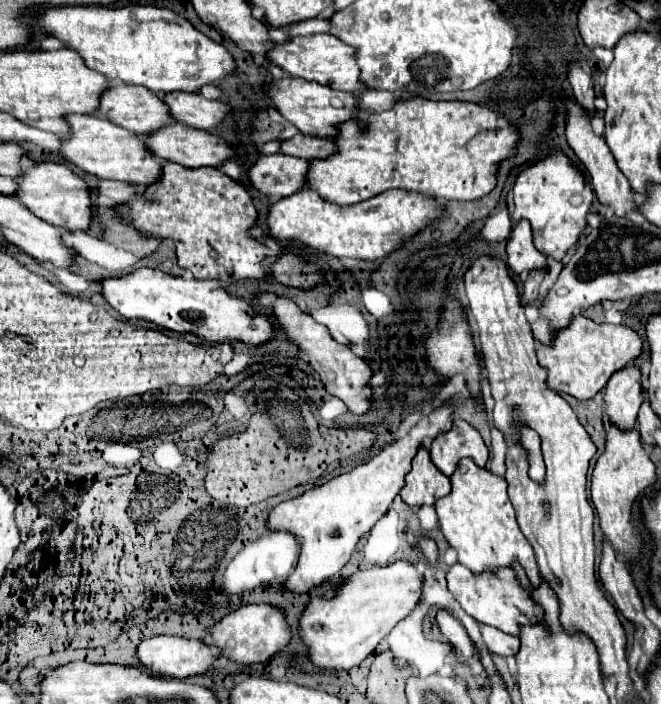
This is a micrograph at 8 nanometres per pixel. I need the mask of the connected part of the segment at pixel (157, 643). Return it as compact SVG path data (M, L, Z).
M153 636L149 640L143 640L137 648L137 658L141 660L141 666L149 670L155 676L165 678L189 678L195 674L207 672L221 656L221 650L213 644L207 644L203 640L191 640L181 636Z

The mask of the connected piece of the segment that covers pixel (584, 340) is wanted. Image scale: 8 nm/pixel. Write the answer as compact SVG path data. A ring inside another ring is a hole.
M575 316L567 332L555 336L551 348L537 348L539 364L547 370L547 386L557 394L569 394L577 400L591 400L603 390L611 374L627 368L643 352L641 336L627 326L595 324L585 316Z

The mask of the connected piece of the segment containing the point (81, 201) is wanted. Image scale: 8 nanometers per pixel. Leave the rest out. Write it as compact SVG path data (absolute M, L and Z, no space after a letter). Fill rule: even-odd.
M41 162L35 164L33 168L25 170L23 176L17 180L19 184L19 192L17 192L17 200L23 202L27 208L31 208L31 212L35 216L39 216L41 220L65 228L65 230L89 230L91 228L91 220L93 220L93 202L91 202L91 190L89 184L77 174L73 172L67 164L59 164L59 162Z

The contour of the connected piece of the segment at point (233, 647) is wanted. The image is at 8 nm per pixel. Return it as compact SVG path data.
M247 604L237 608L235 612L229 612L219 624L215 624L211 630L207 630L209 636L215 640L213 644L219 644L223 648L223 656L237 662L237 664L255 664L255 662L267 662L277 652L281 652L293 638L285 614L281 608L271 604Z

